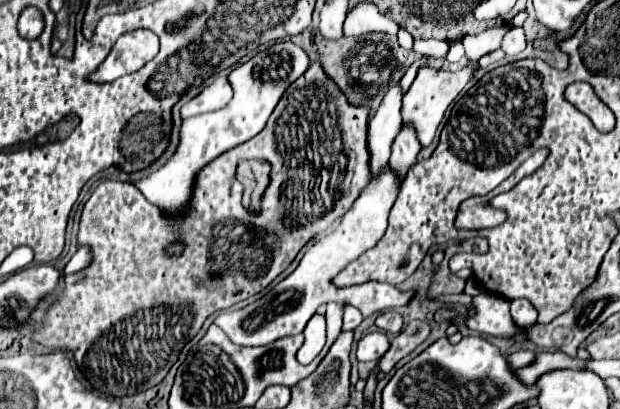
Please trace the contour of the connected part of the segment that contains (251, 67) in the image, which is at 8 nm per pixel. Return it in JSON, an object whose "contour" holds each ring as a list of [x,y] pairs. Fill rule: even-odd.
{"contour":[[[293,42],[273,44],[271,48],[253,56],[247,64],[237,66],[229,74],[229,84],[233,88],[231,102],[217,112],[209,112],[209,114],[203,114],[197,118],[195,116],[185,118],[181,122],[179,146],[177,146],[175,154],[157,172],[153,172],[145,178],[133,180],[131,184],[135,188],[139,188],[139,192],[151,204],[159,206],[163,212],[167,212],[167,214],[171,212],[171,216],[181,214],[187,208],[187,202],[191,198],[195,174],[203,166],[207,166],[211,160],[215,160],[219,154],[257,136],[265,128],[265,122],[269,120],[269,116],[275,110],[277,102],[281,100],[283,92],[301,74],[305,74],[307,68],[309,68],[309,56],[305,54],[305,50],[301,50]]]}

